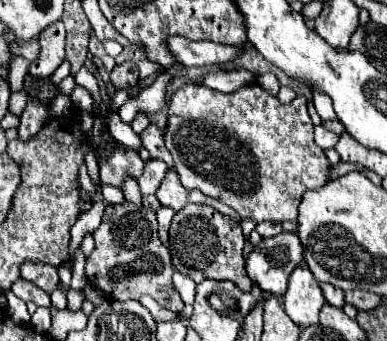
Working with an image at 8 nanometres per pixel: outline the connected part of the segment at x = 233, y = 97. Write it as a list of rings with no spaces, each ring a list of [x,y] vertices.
[[[186,84],[170,98],[168,116],[170,120],[164,142],[174,156],[176,172],[182,184],[190,190],[202,190],[204,194],[228,204],[242,216],[242,220],[296,222],[298,204],[304,192],[322,188],[330,182],[332,164],[324,150],[314,144],[314,124],[308,116],[304,96],[296,96],[292,104],[280,104],[276,96],[266,94],[258,84],[244,86],[232,94],[200,84]]]

